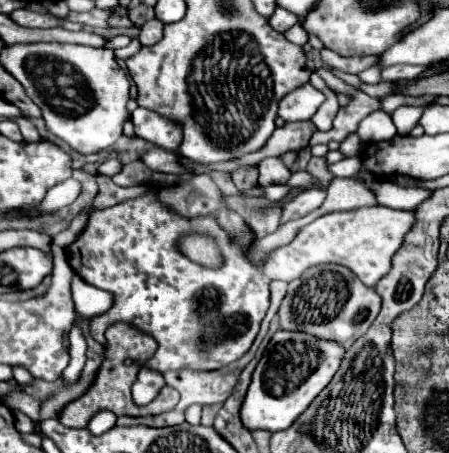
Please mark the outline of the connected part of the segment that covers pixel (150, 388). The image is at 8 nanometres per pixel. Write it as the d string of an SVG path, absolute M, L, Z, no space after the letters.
M142 368L138 372L138 380L134 384L136 390L132 390L132 400L136 404L150 404L158 396L162 386L166 386L166 382L164 382L164 376L160 372Z

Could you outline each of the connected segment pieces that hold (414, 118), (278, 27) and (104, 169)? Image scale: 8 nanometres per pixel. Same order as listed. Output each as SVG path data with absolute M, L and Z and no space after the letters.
M400 106L400 108L396 108L390 116L392 116L394 126L398 128L398 134L408 134L418 124L424 110L426 108L416 108L416 106Z
M277 7L269 19L269 24L274 30L284 33L295 24L295 15L281 7Z
M117 159L108 160L97 168L97 176L105 175L105 176L114 176L118 172L120 172L122 168L122 164Z

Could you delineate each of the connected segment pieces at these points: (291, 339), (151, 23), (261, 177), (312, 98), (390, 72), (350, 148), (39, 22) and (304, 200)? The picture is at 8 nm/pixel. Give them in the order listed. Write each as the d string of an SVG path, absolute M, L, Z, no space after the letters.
M278 330L254 370L252 384L240 410L246 428L262 428L270 432L286 430L328 386L328 382L340 368L344 352L346 350L332 340L318 340L316 336L310 336L306 332Z
M148 20L142 28L140 28L140 34L138 34L138 40L142 46L150 46L150 44L156 44L162 40L162 28L164 24L160 20Z
M264 158L258 164L258 184L270 186L270 184L284 184L290 178L290 170L282 164L280 158Z
M302 84L280 100L278 116L282 116L286 122L310 120L324 100L326 96L312 84Z
M396 64L382 68L382 80L384 82L400 82L400 80L412 80L420 72L424 72L426 66L410 66L410 64Z
M350 134L344 142L340 142L338 150L348 158L348 156L358 156L362 152L362 148L364 148L364 142L360 140L360 136L358 134Z
M14 10L10 14L10 18L16 22L16 24L22 24L22 26L28 26L28 28L56 28L60 24L60 20L52 14L38 14L38 12L32 12L32 10Z
M304 190L304 192L300 192L300 194L298 194L296 198L292 198L288 204L284 204L280 224L310 214L312 210L316 210L316 208L324 202L324 198L326 198L326 196L324 196L324 190Z

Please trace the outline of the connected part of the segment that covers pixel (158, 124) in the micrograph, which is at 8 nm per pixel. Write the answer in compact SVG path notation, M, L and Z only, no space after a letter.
M136 108L132 112L132 122L134 122L134 134L138 138L144 138L146 142L152 142L170 152L178 150L178 146L182 142L182 132L180 132L178 124L174 124L146 108Z

